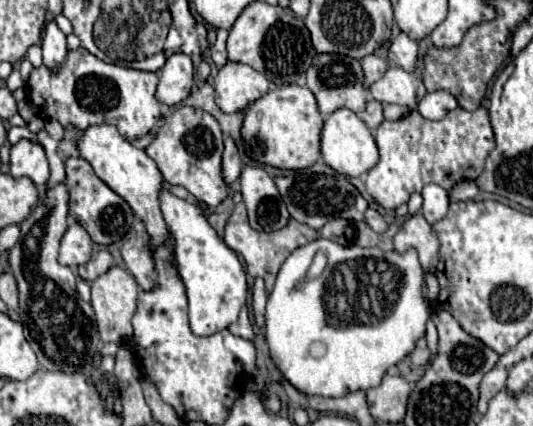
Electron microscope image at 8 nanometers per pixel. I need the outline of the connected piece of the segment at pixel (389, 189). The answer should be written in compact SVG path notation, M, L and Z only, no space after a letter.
M482 106L472 110L472 112L468 112L464 108L456 108L456 110L448 112L448 116L444 120L424 120L424 116L420 116L418 110L410 110L400 120L394 120L394 122L384 120L376 130L376 144L380 150L380 160L368 172L366 190L382 208L394 210L400 204L406 204L412 192L420 192L426 184L426 178L428 178L428 182L436 182L438 186L442 186L446 190L450 190L456 182L464 180L466 176L470 180L478 178L482 174L486 156L494 148L494 134L492 134L488 110Z

